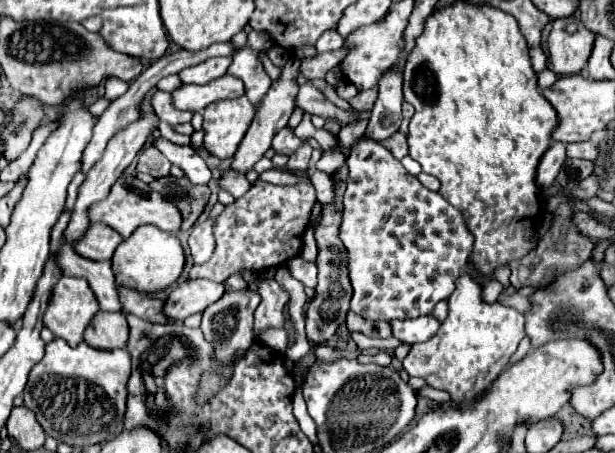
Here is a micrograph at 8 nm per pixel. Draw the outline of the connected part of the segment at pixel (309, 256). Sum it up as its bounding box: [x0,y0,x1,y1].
[300,214,321,262]

